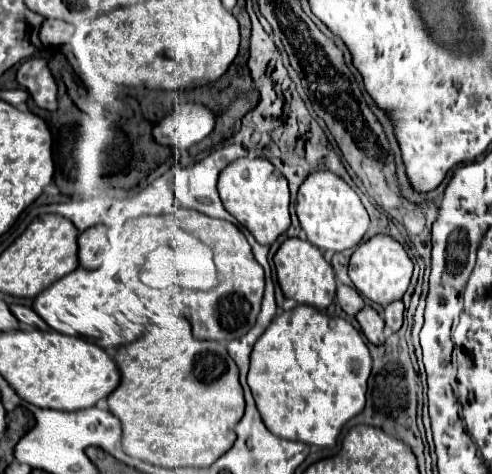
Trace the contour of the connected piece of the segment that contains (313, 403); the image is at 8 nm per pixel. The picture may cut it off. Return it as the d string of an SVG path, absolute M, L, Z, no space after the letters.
M296 305L292 311L284 311L274 317L264 337L256 341L252 349L252 365L248 371L248 385L254 401L264 417L264 423L272 433L284 439L304 441L316 447L334 447L342 427L356 417L366 405L368 377L372 369L370 351L362 339L362 333L340 317L330 317L308 305Z

